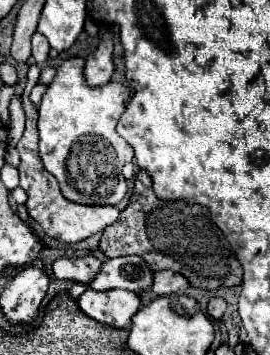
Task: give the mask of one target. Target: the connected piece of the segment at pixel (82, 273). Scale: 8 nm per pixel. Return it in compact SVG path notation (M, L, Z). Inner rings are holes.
M83 256L83 258L57 258L53 262L55 278L59 280L73 280L73 282L89 282L93 274L97 274L101 266L101 260L95 256Z

